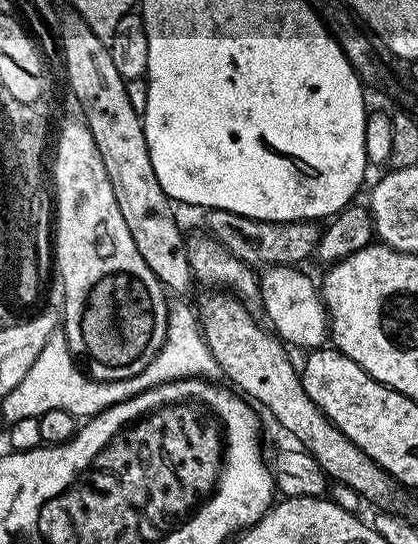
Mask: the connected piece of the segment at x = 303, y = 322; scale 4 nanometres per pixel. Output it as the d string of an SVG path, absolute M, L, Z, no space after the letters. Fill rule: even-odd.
M271 265L260 274L259 305L269 316L268 324L286 346L298 345L304 351L322 348L330 336L329 315L321 299L318 286L300 268L291 265ZM265 273L265 274L264 274ZM273 324L273 325L272 325Z

